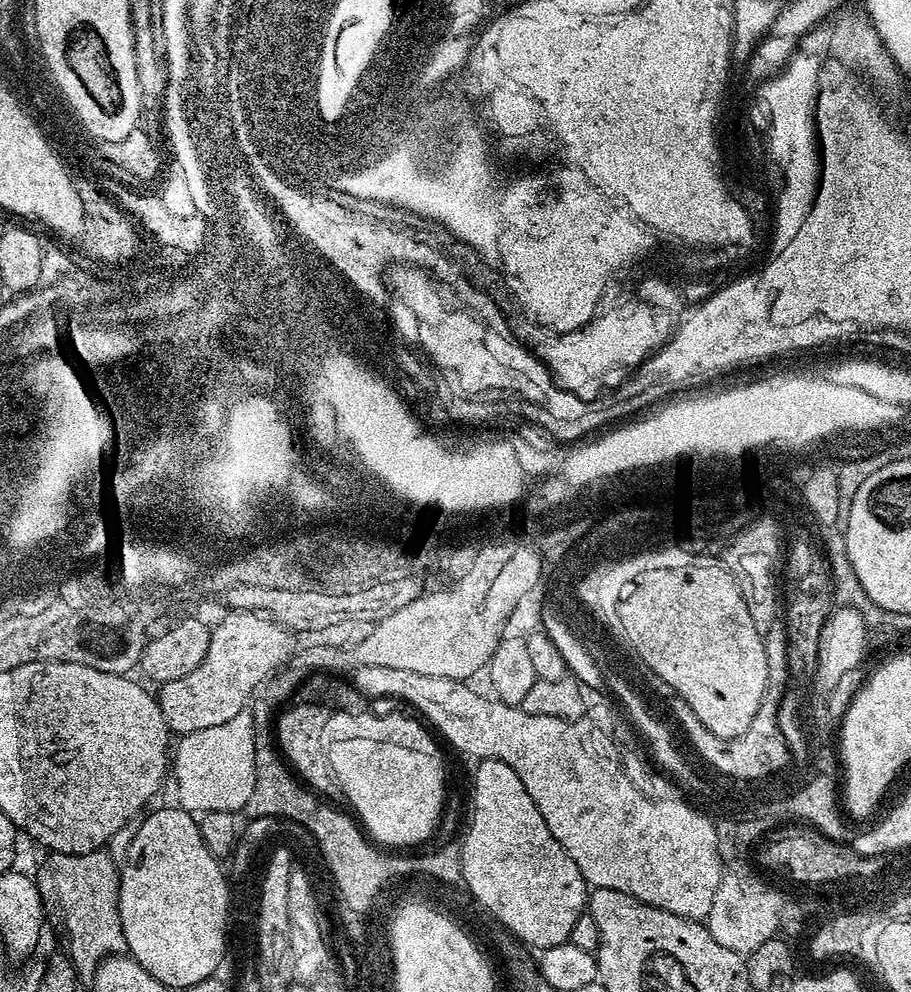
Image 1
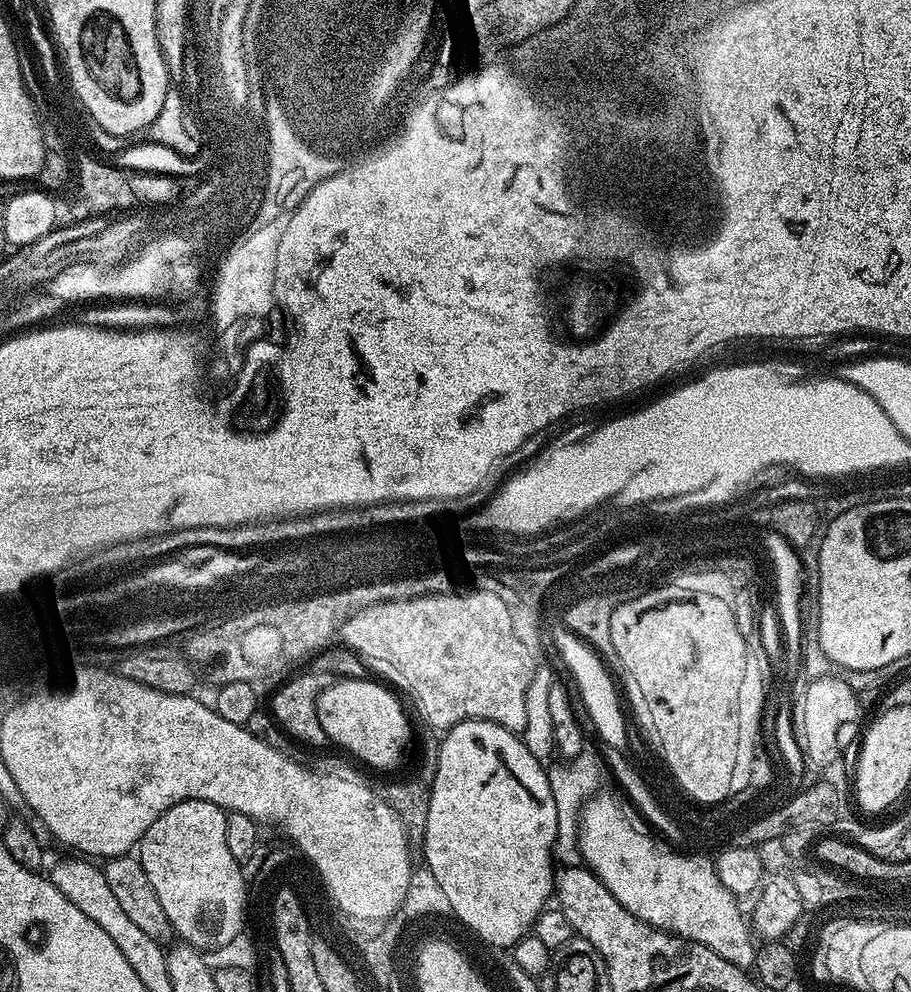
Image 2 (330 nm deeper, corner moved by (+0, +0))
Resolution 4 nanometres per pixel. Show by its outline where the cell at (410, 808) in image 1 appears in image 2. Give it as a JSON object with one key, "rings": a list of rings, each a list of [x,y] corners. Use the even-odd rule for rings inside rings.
{"rings":[[[372,678],[337,680],[329,683],[318,698],[318,722],[322,722],[322,730],[333,745],[345,748],[372,768],[392,768],[403,758],[408,744],[408,720],[395,695],[395,691]]]}

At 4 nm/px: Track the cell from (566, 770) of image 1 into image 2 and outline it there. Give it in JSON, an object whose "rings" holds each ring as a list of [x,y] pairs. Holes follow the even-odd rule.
{"rings":[[[597,791],[580,811],[581,861],[642,922],[683,940],[705,944],[734,966],[751,969],[756,962],[756,948],[749,921],[740,917],[738,897],[719,880],[715,863],[711,859],[673,856],[644,816],[619,791],[604,791]]]}

